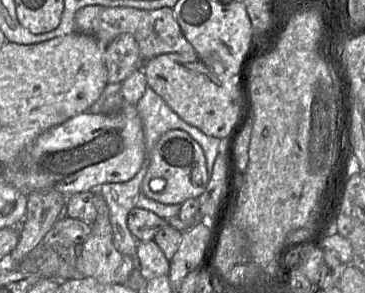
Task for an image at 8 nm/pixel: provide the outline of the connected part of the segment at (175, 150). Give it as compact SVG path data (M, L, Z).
M170 130L163 134L152 151L152 160L141 186L141 193L162 204L181 205L188 199L198 198L209 181L207 162L201 146L186 132Z

